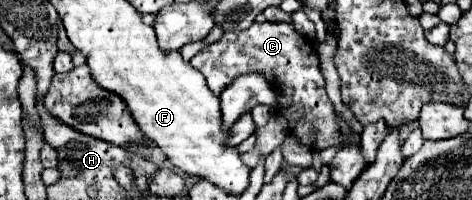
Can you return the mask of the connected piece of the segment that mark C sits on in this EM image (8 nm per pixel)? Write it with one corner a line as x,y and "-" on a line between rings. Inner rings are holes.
253,22
253,26
245,32
227,32
219,42
193,56
191,66
203,72
209,90
217,96
231,86
231,80
235,80
239,74
259,70
271,88
281,88
277,98
279,114
289,120
289,132
295,134
301,144
313,150
323,150
329,146
339,148
343,144
343,136
335,122
333,104
325,92
325,78
319,68
317,52
311,40
303,38
297,30
293,30
291,24

